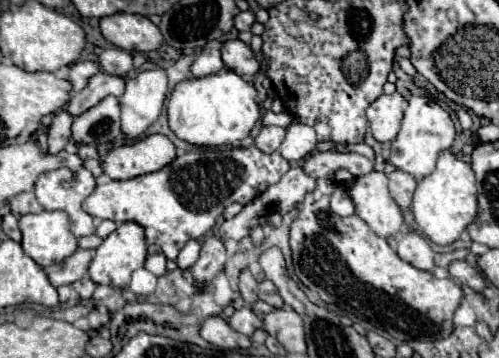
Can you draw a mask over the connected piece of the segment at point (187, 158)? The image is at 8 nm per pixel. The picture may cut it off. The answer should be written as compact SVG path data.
M202 146L192 152L180 152L164 170L152 174L130 180L112 180L101 174L96 179L96 190L84 200L82 208L100 220L138 222L146 230L148 244L158 244L168 260L174 260L188 240L202 238L214 228L228 204L240 202L244 206L252 202L288 170L290 162L280 152L264 154L256 146Z

